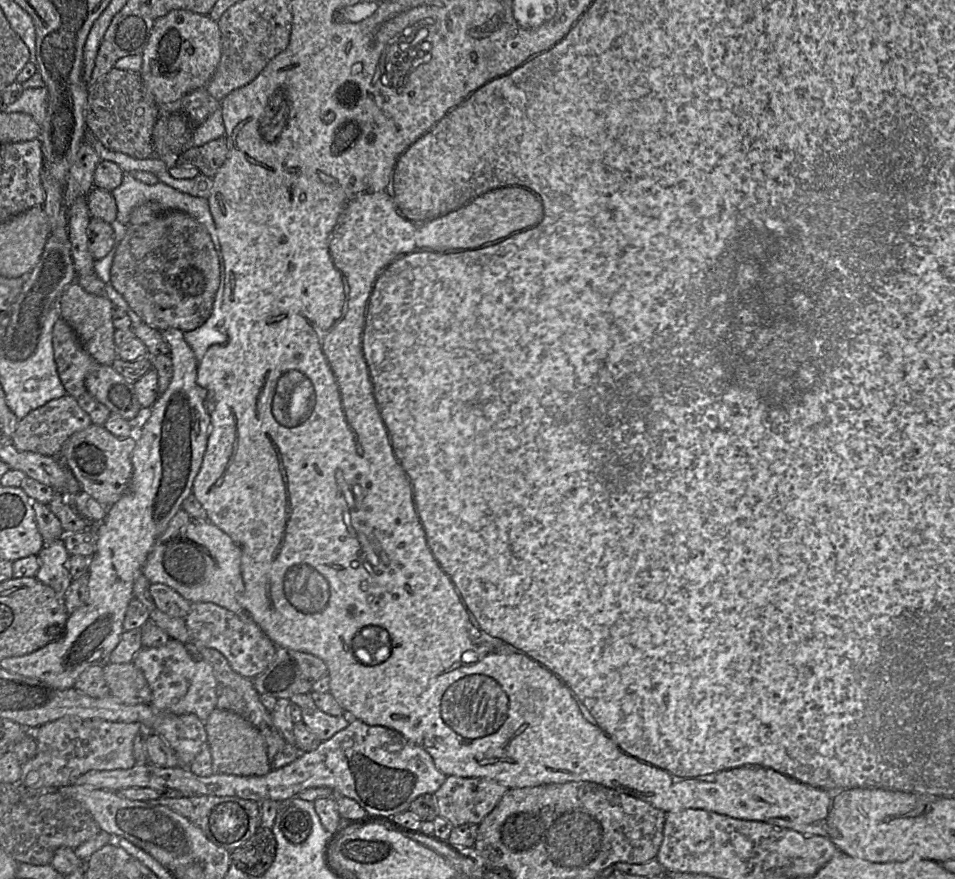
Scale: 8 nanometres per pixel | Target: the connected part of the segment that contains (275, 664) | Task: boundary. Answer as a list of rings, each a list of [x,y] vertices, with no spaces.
[[[277,647],[272,662],[253,679],[253,685],[260,695],[290,699],[297,694],[310,693],[312,685],[326,674],[327,666],[320,658]]]

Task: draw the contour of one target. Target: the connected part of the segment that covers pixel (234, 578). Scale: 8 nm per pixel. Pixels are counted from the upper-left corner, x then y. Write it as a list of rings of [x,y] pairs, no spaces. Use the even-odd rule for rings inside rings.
[[[182,508],[168,523],[166,530],[156,539],[142,568],[143,575],[151,584],[161,583],[179,593],[191,604],[210,602],[234,613],[244,612],[241,596],[244,584],[240,571],[241,548],[228,535],[209,520],[191,517]]]

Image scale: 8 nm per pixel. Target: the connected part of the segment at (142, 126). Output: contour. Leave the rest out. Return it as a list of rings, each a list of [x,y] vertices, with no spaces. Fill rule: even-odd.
[[[113,67],[94,85],[89,86],[85,111],[87,133],[94,135],[106,148],[136,159],[152,157],[151,135],[160,110],[147,90],[139,72]]]

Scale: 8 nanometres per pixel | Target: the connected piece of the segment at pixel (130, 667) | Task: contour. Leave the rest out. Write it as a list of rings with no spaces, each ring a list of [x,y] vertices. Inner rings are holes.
[[[133,662],[108,663],[102,668],[111,696],[128,705],[149,705],[151,701],[149,685],[142,671]]]

